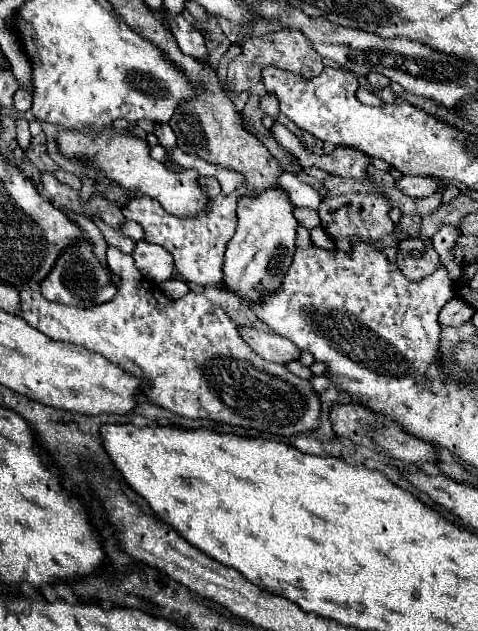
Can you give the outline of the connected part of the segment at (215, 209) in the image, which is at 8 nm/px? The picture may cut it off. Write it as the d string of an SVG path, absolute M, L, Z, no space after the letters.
M234 190L232 194L218 194L206 204L206 208L200 214L194 216L168 214L158 200L140 196L140 198L132 198L128 206L122 210L122 214L126 220L132 220L142 226L146 242L160 244L172 254L174 266L186 282L194 282L204 288L214 286L218 290L226 290L224 272L222 272L224 250L236 228L236 208L240 196L242 196L240 190Z

